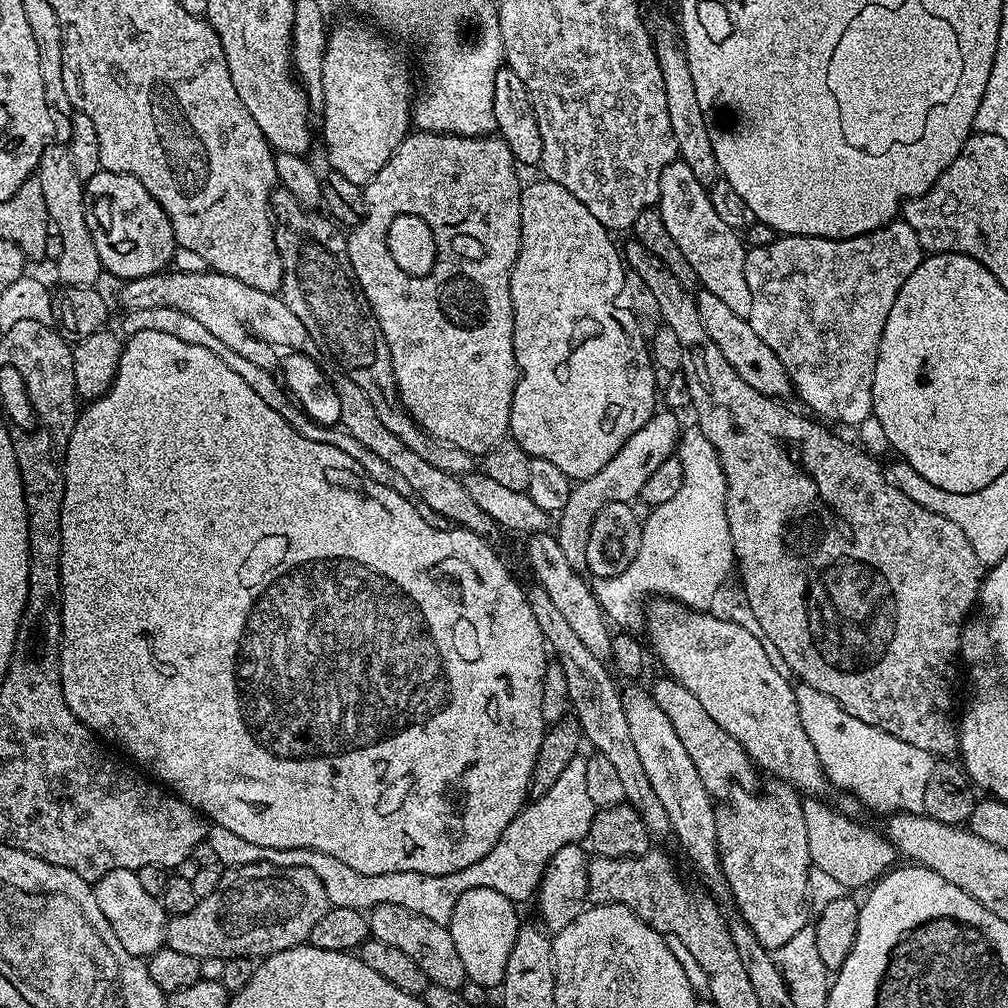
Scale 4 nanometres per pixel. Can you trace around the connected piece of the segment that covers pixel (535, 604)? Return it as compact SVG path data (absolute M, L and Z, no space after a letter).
M539 586L533 587L533 591L529 591L528 599L531 613L534 614L534 620L542 631L547 647L554 655L554 660L560 664L562 674L566 674L566 690L568 691L570 712L574 719L580 723L583 739L587 743L589 740L596 747L593 749L599 755L605 756L614 766L614 771L618 773L618 778L622 782L626 803L634 810L638 810L638 818L642 818L648 833L653 837L664 835L667 837L670 829L666 818L666 809L663 808L662 802L658 802L658 794L654 794L654 786L650 786L650 778L646 778L646 770L642 767L642 761L638 759L634 741L630 739L630 726L626 723L626 710L622 710L622 702L620 701L621 689L616 688L615 682L612 681L613 673L606 667L605 661L594 658L594 654L590 654L590 650L586 650L586 646L579 640L578 634L574 634L572 627L566 623L566 618L555 609L554 602L551 602L550 596L544 590Z

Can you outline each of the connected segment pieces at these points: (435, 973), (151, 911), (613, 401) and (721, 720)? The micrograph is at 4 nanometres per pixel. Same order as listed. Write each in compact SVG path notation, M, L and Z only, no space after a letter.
M379 904L367 913L368 930L371 939L386 942L386 946L395 946L402 954L414 958L418 966L422 966L422 974L426 974L429 982L447 988L463 989L466 984L462 958L458 958L458 949L454 947L454 938L450 938L447 927L438 922L430 922L430 918L422 918L422 914L414 914L414 910L406 910L406 906L390 906Z
M110 870L110 874L95 881L94 891L98 898L98 910L106 914L106 922L110 922L118 942L122 942L122 946L126 946L130 954L149 958L160 948L165 947L164 935L168 930L170 917L157 897L146 894L135 872Z
M539 178L533 184L525 183L520 189L520 213L522 214L522 226L520 227L520 249L518 250L518 258L512 267L512 277L510 278L510 298L512 299L512 309L514 310L514 342L512 343L512 353L516 359L516 370L518 379L516 387L512 390L512 409L510 410L510 422L508 423L510 429L511 439L520 444L522 450L527 452L530 457L538 459L545 459L551 465L558 466L562 470L562 474L566 474L568 479L573 482L579 482L590 478L594 474L598 474L598 470L602 470L602 466L606 466L606 462L610 462L610 458L614 458L614 454L618 454L618 450L626 442L626 438L630 438L630 434L635 434L638 430L642 430L642 426L646 426L646 422L650 422L653 412L657 411L658 404L656 404L656 396L658 390L652 385L652 378L656 375L656 368L652 360L648 357L648 348L644 345L645 329L640 327L638 322L632 316L632 311L623 303L622 293L624 291L624 275L626 273L626 266L620 261L620 252L616 249L616 244L613 233L609 229L602 226L602 222L598 222L598 218L594 218L594 214L590 214L590 210L586 210L586 206L582 206L582 202L578 202L578 198L574 198L574 194L570 194L570 190L566 190L566 186L558 186L558 182L549 180L547 178Z
M656 598L647 605L646 620L648 616L648 640L650 645L650 652L660 659L660 664L665 668L667 675L673 680L677 680L682 686L686 686L686 690L690 690L690 694L694 694L694 698L698 698L698 702L702 702L702 710L706 710L706 714L710 714L710 718L714 718L714 722L718 722L718 726L722 726L722 730L726 730L726 734L730 734L741 746L746 750L746 754L751 758L753 765L761 773L769 772L772 778L777 781L790 784L793 788L799 790L804 794L816 794L820 787L825 787L826 781L823 777L820 763L818 762L817 755L814 754L814 746L810 746L810 738L806 738L806 732L802 730L802 718L798 710L798 702L796 701L796 690L793 681L789 679L784 672L779 672L774 668L773 662L767 656L764 649L765 641L751 628L743 628L742 626L733 622L729 618L723 616L711 616L713 613L708 610L693 610L684 607L683 604L677 604L675 600L667 598Z

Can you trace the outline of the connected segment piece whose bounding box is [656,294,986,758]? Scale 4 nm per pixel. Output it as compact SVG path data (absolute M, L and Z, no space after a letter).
M657 295L656 309L662 324L672 331L672 336L680 347L678 367L682 373L686 397L688 396L696 411L695 427L700 428L714 446L720 459L722 474L726 478L726 522L730 528L732 554L738 572L740 568L740 580L744 583L743 599L754 614L755 627L767 643L777 648L787 671L799 683L814 686L814 690L822 690L822 694L834 698L834 702L838 702L838 706L842 706L846 714L854 714L854 718L880 728L894 738L902 738L902 742L910 742L910 746L918 746L918 750L926 750L934 758L955 757L958 752L958 728L954 720L951 720L952 679L956 676L956 664L958 668L960 634L970 613L977 607L980 587L986 575L985 565L980 563L978 554L974 554L974 546L966 542L966 534L962 534L962 530L958 530L958 526L954 526L950 518L942 518L942 514L922 510L922 506L918 506L918 502L910 502L910 498L906 498L902 490L890 486L890 482L886 482L884 477L881 461L871 460L862 449L827 432L823 423L807 415L799 416L784 408L788 406L781 401L758 394L754 386L746 386L746 382L738 378L734 366L730 366L730 362L722 358L722 350L714 346L710 334L706 334L702 317L698 315L696 296L680 295L684 296Z

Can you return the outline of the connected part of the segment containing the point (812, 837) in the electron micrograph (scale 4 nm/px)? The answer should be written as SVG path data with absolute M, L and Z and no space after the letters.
M808 798L803 801L804 817L806 818L806 838L810 842L810 858L812 859L812 867L823 870L825 874L842 882L842 886L846 890L852 888L867 889L876 883L885 872L893 867L894 861L897 859L898 853L887 838L887 835L875 832L872 828L867 828L864 824L859 824L856 820L851 820L848 816L843 816L840 812L835 812L828 804L816 800L820 798Z

